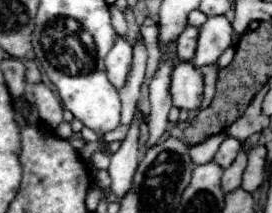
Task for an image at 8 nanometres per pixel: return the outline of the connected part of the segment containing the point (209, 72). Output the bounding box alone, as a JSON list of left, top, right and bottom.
[199,65,219,107]

